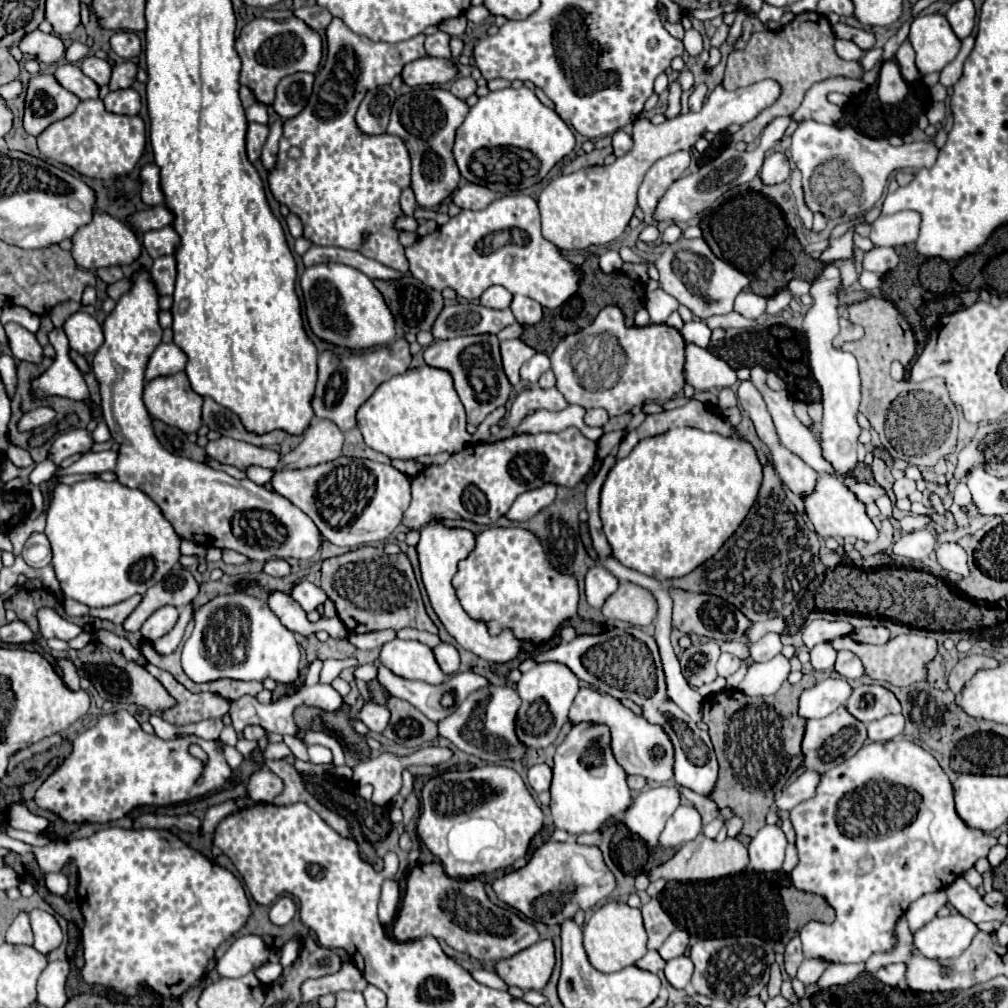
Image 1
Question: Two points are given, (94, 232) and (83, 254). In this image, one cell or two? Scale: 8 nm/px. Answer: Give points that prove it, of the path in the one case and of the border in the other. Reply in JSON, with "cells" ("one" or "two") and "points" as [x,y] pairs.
{"cells":"one","points":[[83,244]]}

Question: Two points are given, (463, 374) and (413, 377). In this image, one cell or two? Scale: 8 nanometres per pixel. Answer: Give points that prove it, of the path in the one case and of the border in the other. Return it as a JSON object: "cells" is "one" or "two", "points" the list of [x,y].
{"cells":"two","points":[[422,362],[434,368],[443,368],[452,374],[454,388],[467,414],[467,424]]}

